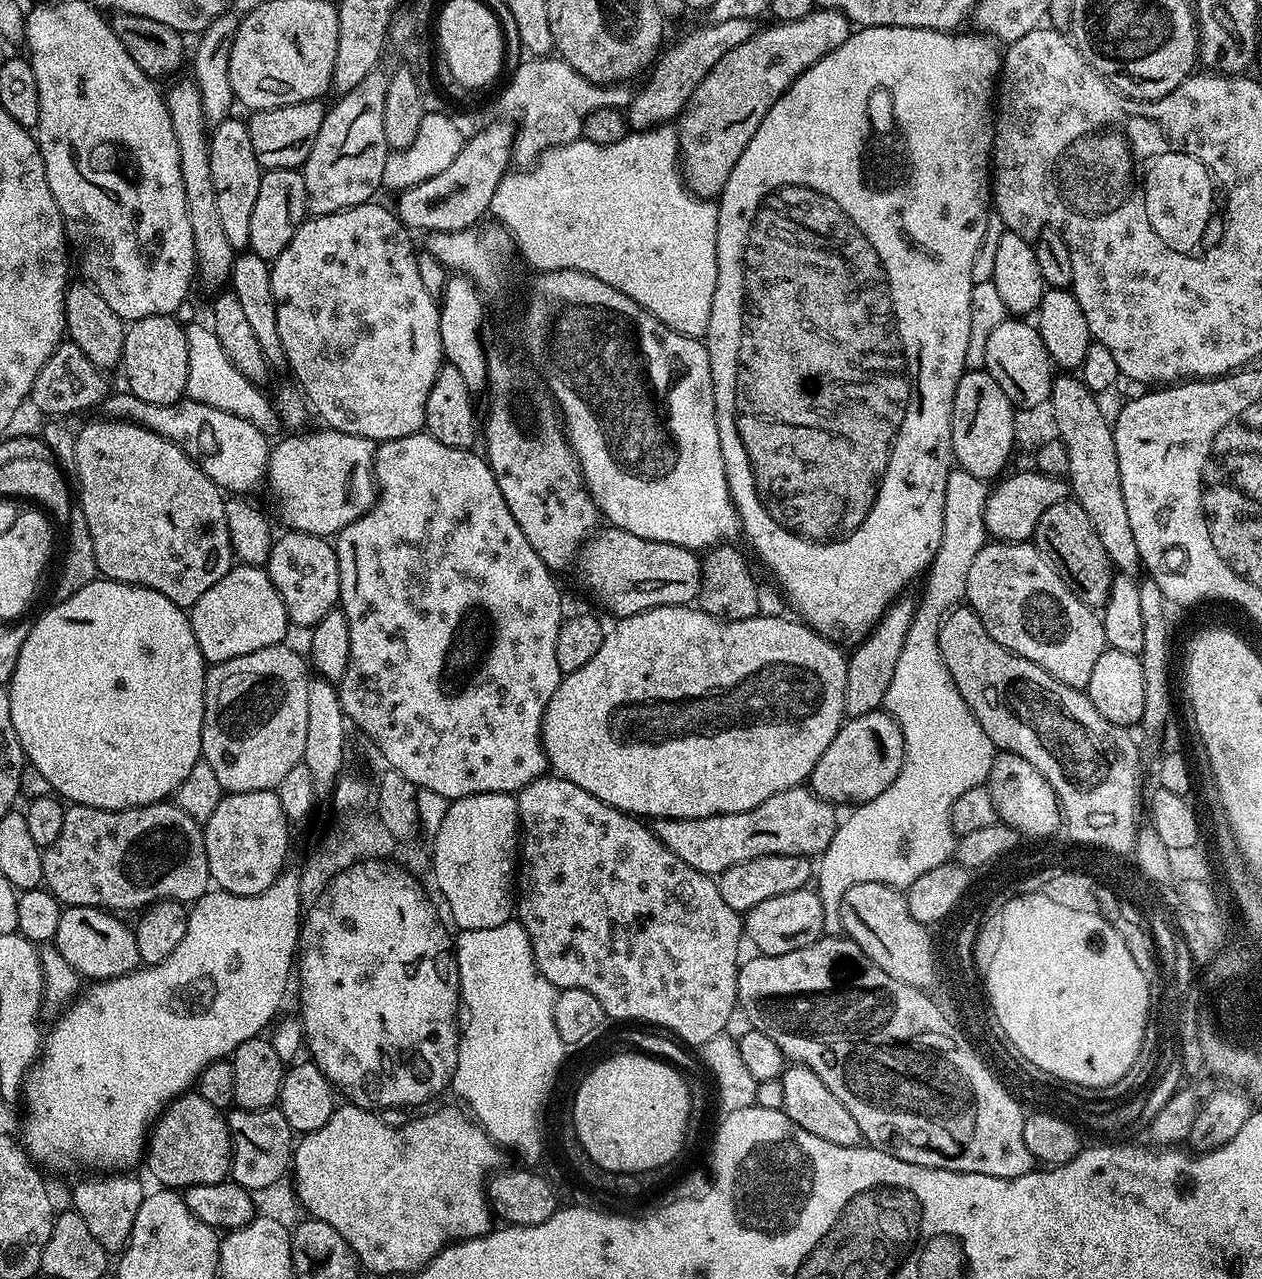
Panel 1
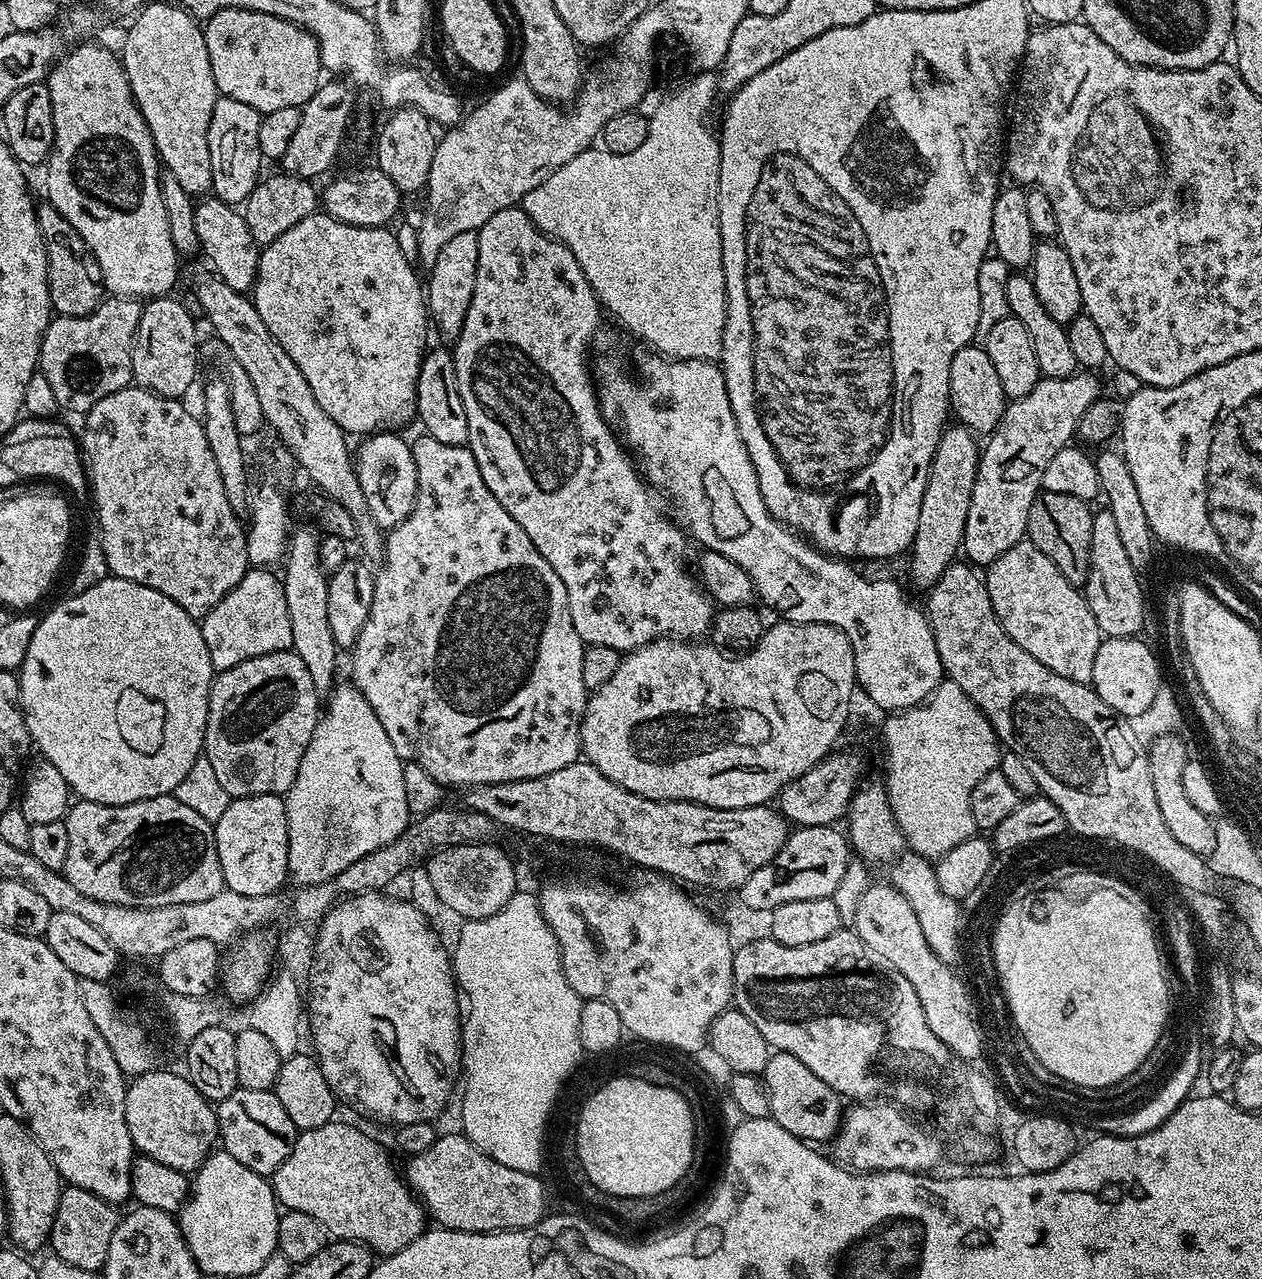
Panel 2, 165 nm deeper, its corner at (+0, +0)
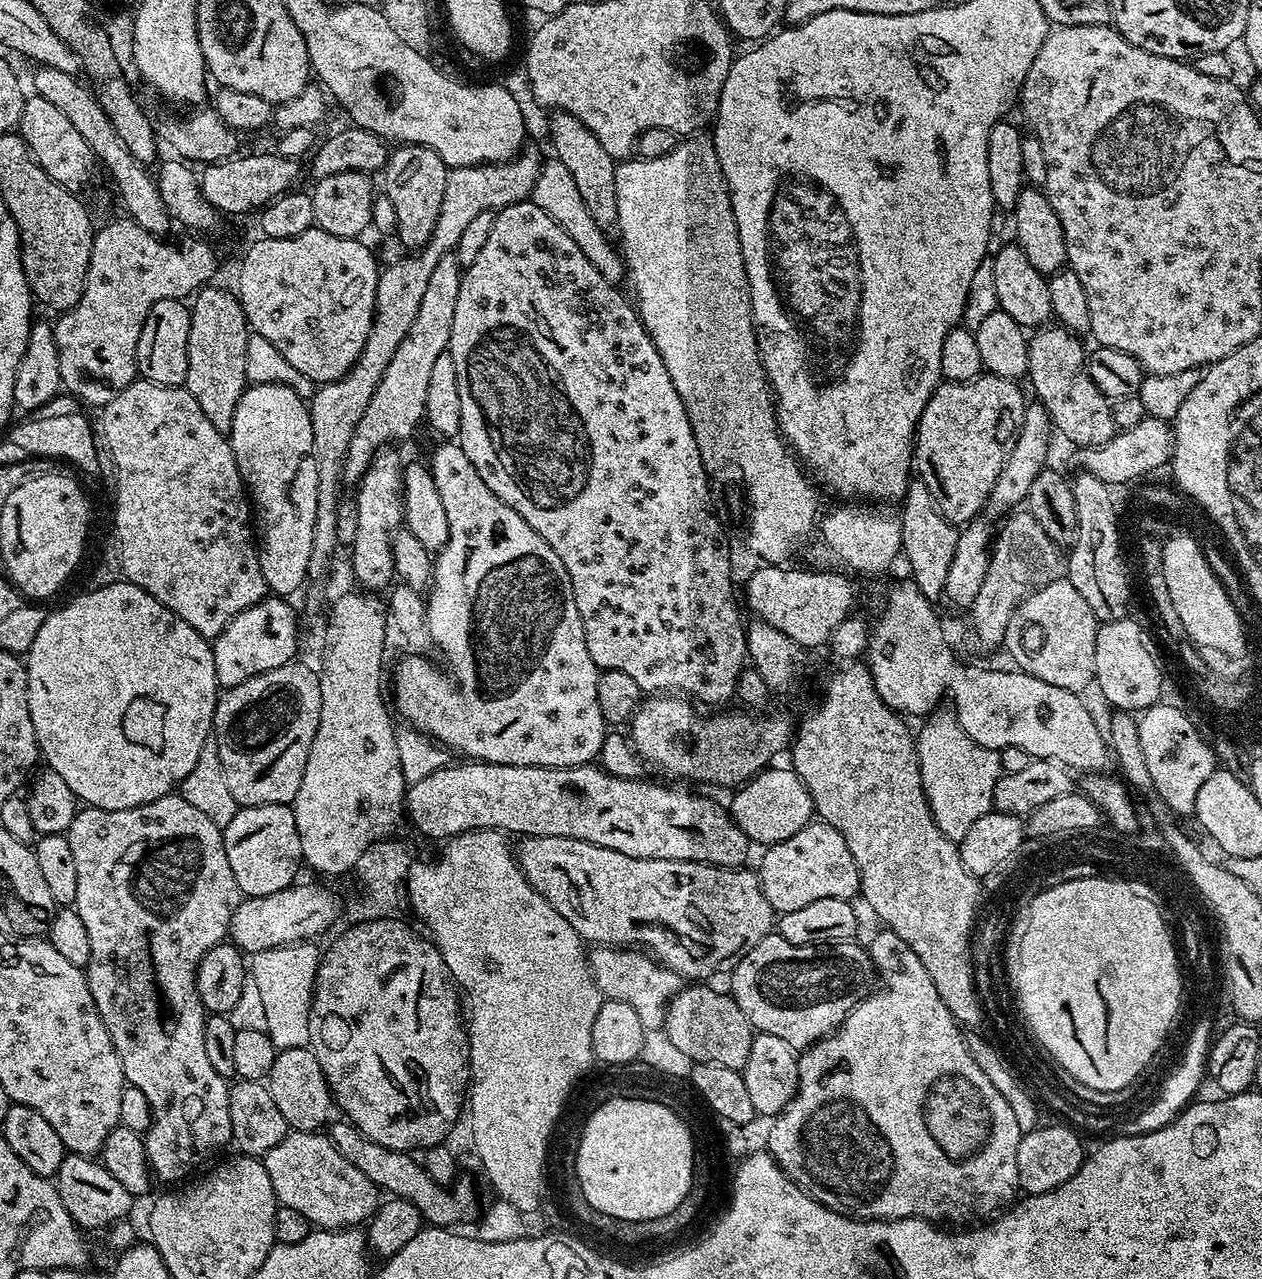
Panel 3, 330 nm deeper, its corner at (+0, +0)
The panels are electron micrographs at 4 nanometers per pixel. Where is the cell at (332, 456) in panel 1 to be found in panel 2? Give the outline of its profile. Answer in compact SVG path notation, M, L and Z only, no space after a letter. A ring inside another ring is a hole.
M381 430L369 435L364 442L365 444L354 452L357 482L369 502L375 522L380 524L381 529L391 530L398 527L416 505L418 478L412 446L407 439L404 441L400 434L392 430Z

